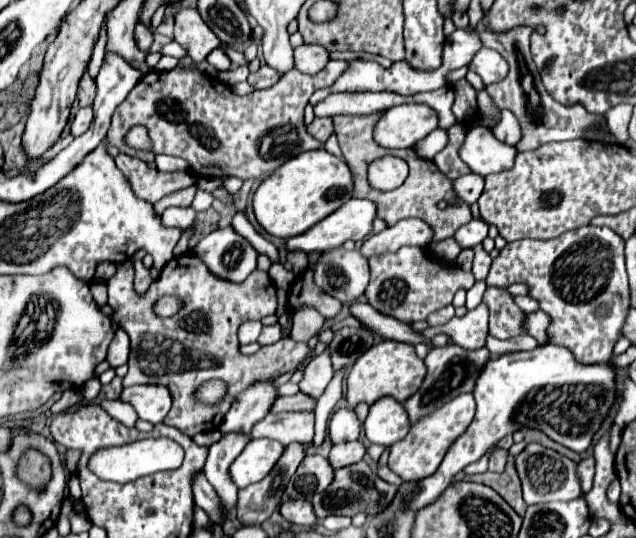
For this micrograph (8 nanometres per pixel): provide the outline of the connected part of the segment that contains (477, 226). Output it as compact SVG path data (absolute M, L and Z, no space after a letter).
M471 220L469 224L457 230L455 238L463 248L473 248L487 238L487 232L489 232L489 226L483 220Z

